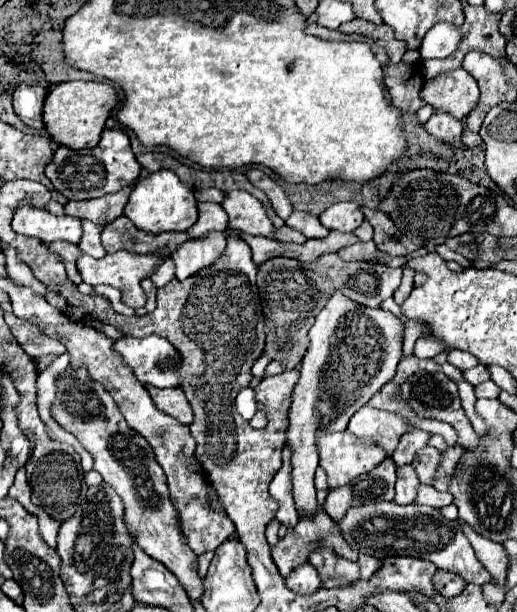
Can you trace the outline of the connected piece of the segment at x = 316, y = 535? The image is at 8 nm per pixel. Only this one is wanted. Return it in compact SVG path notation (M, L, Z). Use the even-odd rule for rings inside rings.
M317 493L319 499L319 513L315 517L303 517L299 519L295 531L289 531L283 539L279 539L279 543L271 549L273 553L273 561L279 569L279 573L283 577L287 577L291 573L291 567L299 567L299 563L309 563L309 555L311 551L315 551L315 547L331 547L331 551L335 551L335 555L343 555L345 559L357 561L357 551L353 551L345 539L341 537L339 527L333 523L333 519L323 511L323 503L325 503L325 493Z

